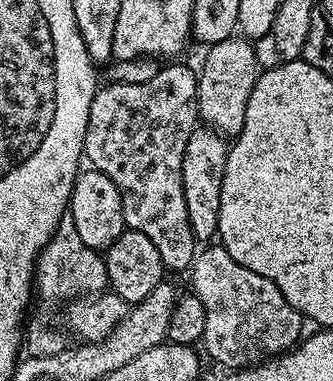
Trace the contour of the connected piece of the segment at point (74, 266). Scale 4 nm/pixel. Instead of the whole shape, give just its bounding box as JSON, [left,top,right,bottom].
[34,216,108,302]

